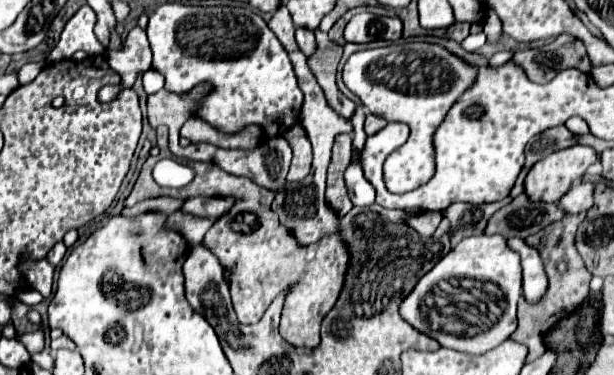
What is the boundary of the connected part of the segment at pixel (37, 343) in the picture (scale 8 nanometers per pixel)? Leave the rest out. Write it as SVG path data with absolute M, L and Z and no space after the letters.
M37 329L33 333L25 333L25 335L17 335L17 339L21 339L25 343L29 353L43 351L43 347L45 347L45 331L43 329Z

